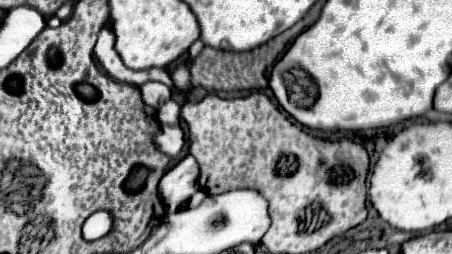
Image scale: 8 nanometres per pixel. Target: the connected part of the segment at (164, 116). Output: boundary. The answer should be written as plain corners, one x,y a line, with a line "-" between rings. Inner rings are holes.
170,99
158,109
158,121
165,125
177,125
177,122
180,122
180,111
180,104

